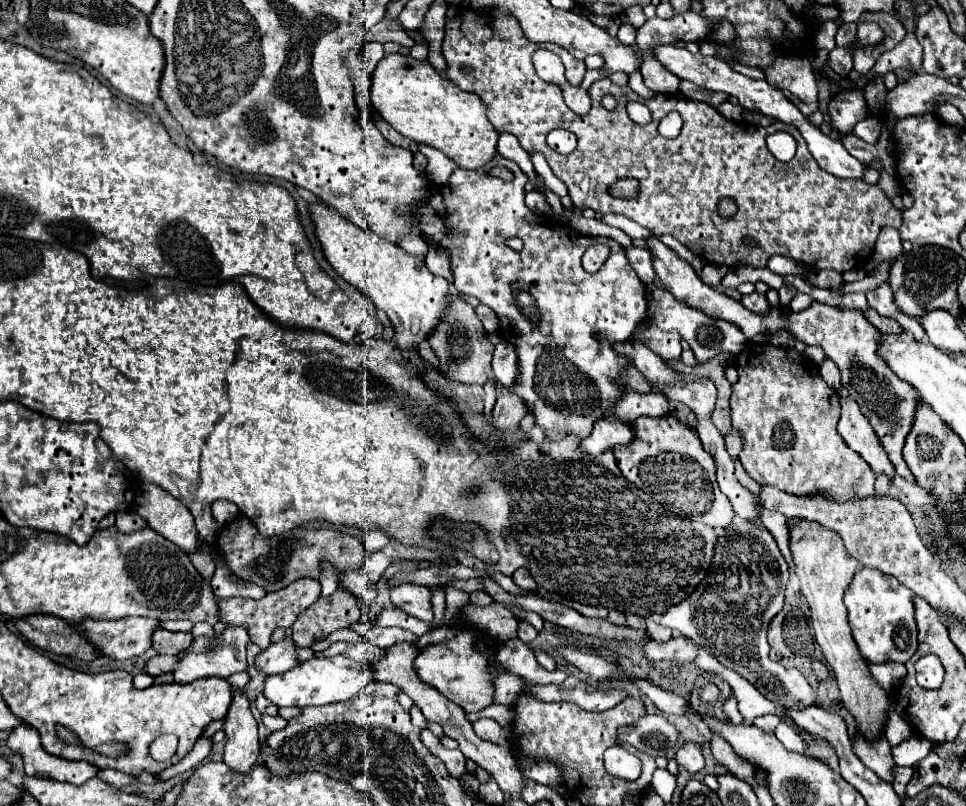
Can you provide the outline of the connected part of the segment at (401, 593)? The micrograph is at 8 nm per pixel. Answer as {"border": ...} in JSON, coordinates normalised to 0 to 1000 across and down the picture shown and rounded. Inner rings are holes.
{"border":[[[417,723],[405,731],[405,743],[407,748],[419,758],[425,766],[432,766],[436,770],[446,773],[448,770],[448,756],[446,756],[446,738],[448,733],[438,726],[428,726],[428,723]]]}

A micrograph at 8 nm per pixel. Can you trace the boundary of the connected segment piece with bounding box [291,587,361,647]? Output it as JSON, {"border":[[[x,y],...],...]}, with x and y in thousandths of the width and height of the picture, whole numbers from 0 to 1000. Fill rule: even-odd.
{"border":[[[355,728],[343,741],[332,741],[316,756],[303,773],[302,792],[310,803],[322,803],[326,795],[341,790],[349,780],[361,780],[374,766],[372,746]]]}

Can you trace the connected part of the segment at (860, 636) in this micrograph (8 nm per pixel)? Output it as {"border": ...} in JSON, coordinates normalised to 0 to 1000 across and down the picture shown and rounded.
{"border":[[[893,703],[885,711],[875,736],[875,753],[879,758],[883,793],[887,795],[891,813],[900,823],[939,823],[949,808],[949,773],[945,758],[945,741],[947,736],[943,731],[937,731],[937,726],[933,726],[927,716],[920,716],[910,706]]]}

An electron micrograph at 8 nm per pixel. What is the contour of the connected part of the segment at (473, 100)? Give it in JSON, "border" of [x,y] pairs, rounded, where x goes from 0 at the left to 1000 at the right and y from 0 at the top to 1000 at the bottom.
{"border":[[[417,66],[399,68],[386,91],[384,125],[396,150],[401,150],[411,165],[430,177],[454,185],[479,210],[496,210],[508,200],[510,190],[514,190],[517,165],[502,143],[504,133],[494,118],[473,110],[469,100],[452,91],[442,73],[432,76]]]}

